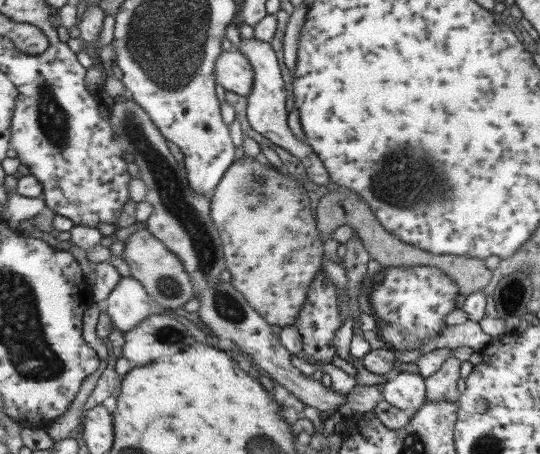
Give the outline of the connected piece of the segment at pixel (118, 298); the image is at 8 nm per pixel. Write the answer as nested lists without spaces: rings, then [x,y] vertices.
[[[123,276],[104,300],[103,306],[114,327],[127,333],[149,317],[151,302],[140,281],[132,276]]]

